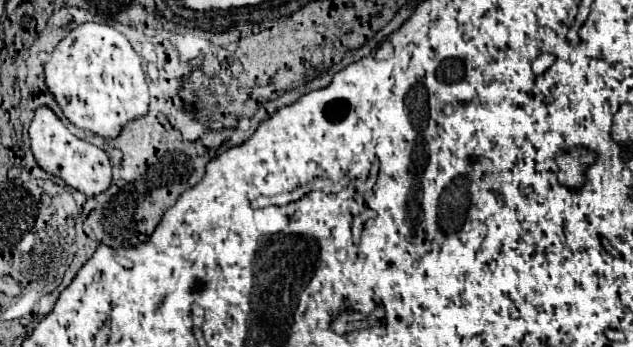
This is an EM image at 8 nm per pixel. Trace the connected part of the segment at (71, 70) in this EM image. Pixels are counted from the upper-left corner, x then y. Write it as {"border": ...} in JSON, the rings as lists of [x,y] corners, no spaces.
{"border":[[[83,23],[77,29],[73,29],[65,39],[59,41],[59,45],[45,63],[45,85],[59,103],[63,115],[73,125],[85,131],[95,131],[105,139],[119,137],[125,123],[149,111],[149,91],[147,91],[145,73],[141,69],[141,59],[133,51],[127,37],[105,23]]]}

